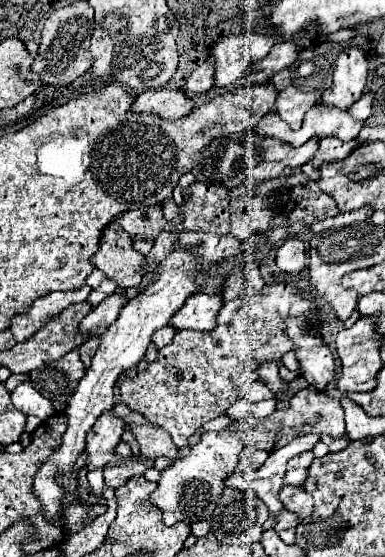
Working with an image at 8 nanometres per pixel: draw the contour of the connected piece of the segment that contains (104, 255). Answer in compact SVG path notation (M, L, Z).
M116 222L108 224L108 236L100 238L100 248L92 256L92 264L120 288L140 284L142 260L144 256L132 248L132 238Z

